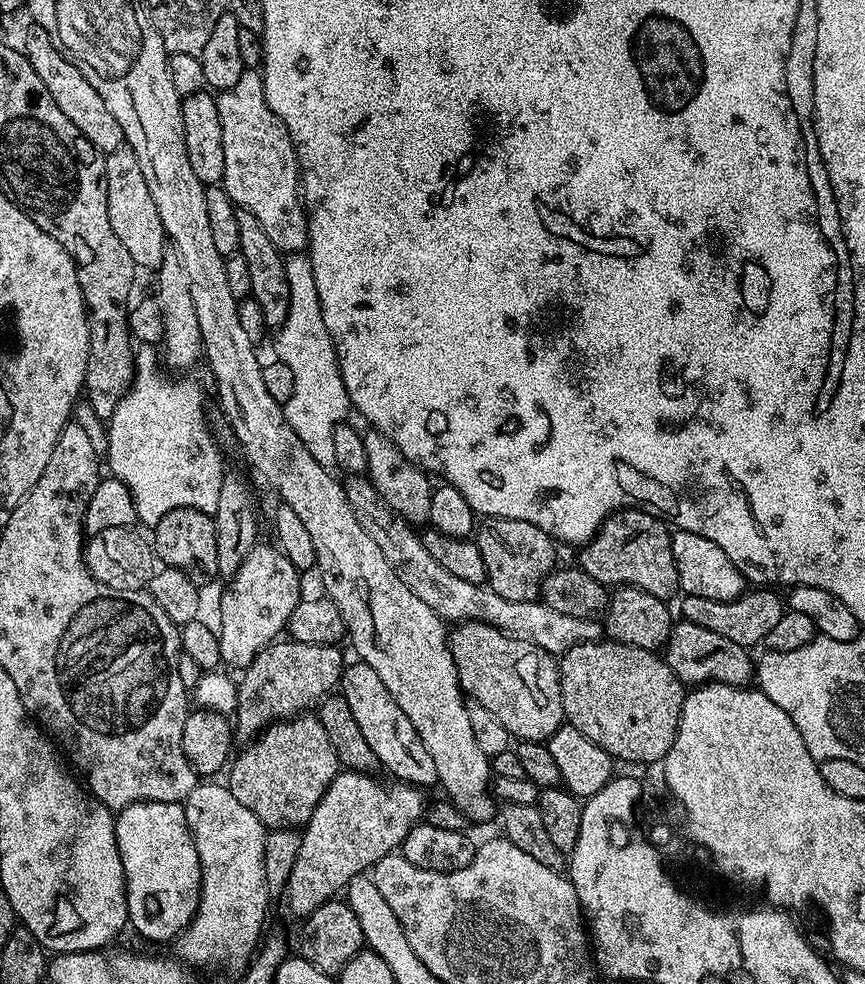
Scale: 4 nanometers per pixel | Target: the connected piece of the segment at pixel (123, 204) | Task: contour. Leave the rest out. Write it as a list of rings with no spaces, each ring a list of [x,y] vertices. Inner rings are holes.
[[[125,146],[109,152],[104,156],[104,165],[106,166],[106,210],[110,214],[110,226],[114,234],[118,234],[130,258],[134,258],[137,269],[155,270],[159,268],[162,254],[165,248],[169,247],[170,241],[164,233],[162,218],[158,218],[158,206],[154,206],[154,198],[150,198],[150,186],[146,186],[146,174],[142,174],[142,166],[138,166],[138,158],[134,150]]]

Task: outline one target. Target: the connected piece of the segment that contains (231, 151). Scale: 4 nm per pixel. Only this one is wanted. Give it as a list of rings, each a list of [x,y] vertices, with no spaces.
[[[245,70],[242,78],[216,96],[218,119],[222,122],[222,154],[226,154],[226,170],[222,186],[241,212],[254,214],[270,242],[281,254],[300,254],[308,246],[308,214],[304,211],[300,186],[300,163],[296,147],[278,114],[270,110],[264,93],[264,77],[259,71]]]

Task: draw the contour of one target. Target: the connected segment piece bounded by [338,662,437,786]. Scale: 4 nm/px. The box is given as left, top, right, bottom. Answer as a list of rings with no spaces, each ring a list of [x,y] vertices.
[[[363,662],[355,663],[349,663],[341,672],[338,692],[346,698],[350,711],[354,713],[354,722],[358,722],[358,727],[366,737],[366,743],[370,750],[374,750],[377,765],[381,769],[385,768],[392,775],[389,777],[397,781],[413,786],[435,785],[437,779],[434,761],[430,759],[426,746],[422,746],[418,730],[414,730],[414,726],[410,726],[410,718],[406,718],[406,714],[398,710],[386,686],[382,686],[382,678],[378,678],[378,674],[374,674],[374,670],[370,670],[370,666]]]

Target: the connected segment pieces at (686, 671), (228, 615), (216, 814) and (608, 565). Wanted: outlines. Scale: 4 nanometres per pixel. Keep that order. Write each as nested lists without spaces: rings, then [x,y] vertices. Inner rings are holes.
[[[685,619],[673,623],[670,638],[662,649],[665,662],[685,686],[729,684],[743,688],[751,685],[754,680],[752,654],[738,642],[730,642],[730,638],[722,638],[722,634],[714,634],[714,630],[706,630],[703,626],[694,626]]]
[[[257,542],[249,550],[245,560],[238,566],[237,572],[227,581],[228,589],[220,596],[220,628],[218,624],[220,658],[225,665],[229,664],[230,667],[237,668],[237,670],[247,668],[250,662],[254,662],[254,658],[260,651],[279,637],[276,636],[279,632],[285,631],[294,606],[298,606],[302,599],[302,593],[300,593],[301,573],[297,572],[295,566],[290,562],[290,558],[282,555],[279,548],[271,543],[268,544]]]
[[[197,783],[185,800],[186,822],[192,831],[192,837],[200,859],[200,901],[196,917],[192,923],[176,937],[175,955],[185,965],[197,964],[200,968],[216,968],[219,964],[243,965],[257,951],[262,940],[260,927],[264,924],[264,915],[268,912],[270,901],[266,890],[266,877],[263,869],[263,846],[266,835],[264,824],[223,783]]]
[[[629,508],[612,513],[579,552],[578,566],[599,584],[646,590],[646,594],[654,594],[654,598],[665,602],[680,592],[678,566],[674,566],[672,532],[669,525],[651,511]]]

